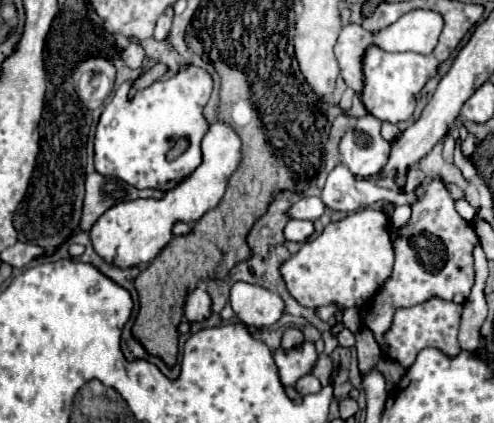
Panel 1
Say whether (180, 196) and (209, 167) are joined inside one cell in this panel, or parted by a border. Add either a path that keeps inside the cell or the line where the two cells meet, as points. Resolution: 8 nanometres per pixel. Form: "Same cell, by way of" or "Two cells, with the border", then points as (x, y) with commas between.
Same cell, by way of (200, 188)

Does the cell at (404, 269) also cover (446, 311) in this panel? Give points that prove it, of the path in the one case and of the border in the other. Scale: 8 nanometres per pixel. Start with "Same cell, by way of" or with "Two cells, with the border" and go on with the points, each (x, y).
Two cells, with the border (383, 350), (384, 334), (391, 326), (397, 309), (418, 305), (423, 303), (423, 301), (431, 300), (431, 297), (440, 297), (445, 301), (464, 304)

